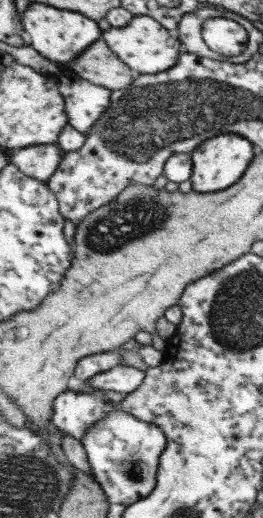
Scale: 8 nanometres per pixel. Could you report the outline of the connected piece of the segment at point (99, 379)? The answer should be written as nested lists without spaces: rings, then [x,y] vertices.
[[[122,365],[92,376],[90,380],[86,381],[86,384],[96,390],[113,390],[114,392],[129,394],[140,388],[146,375],[147,371]]]

